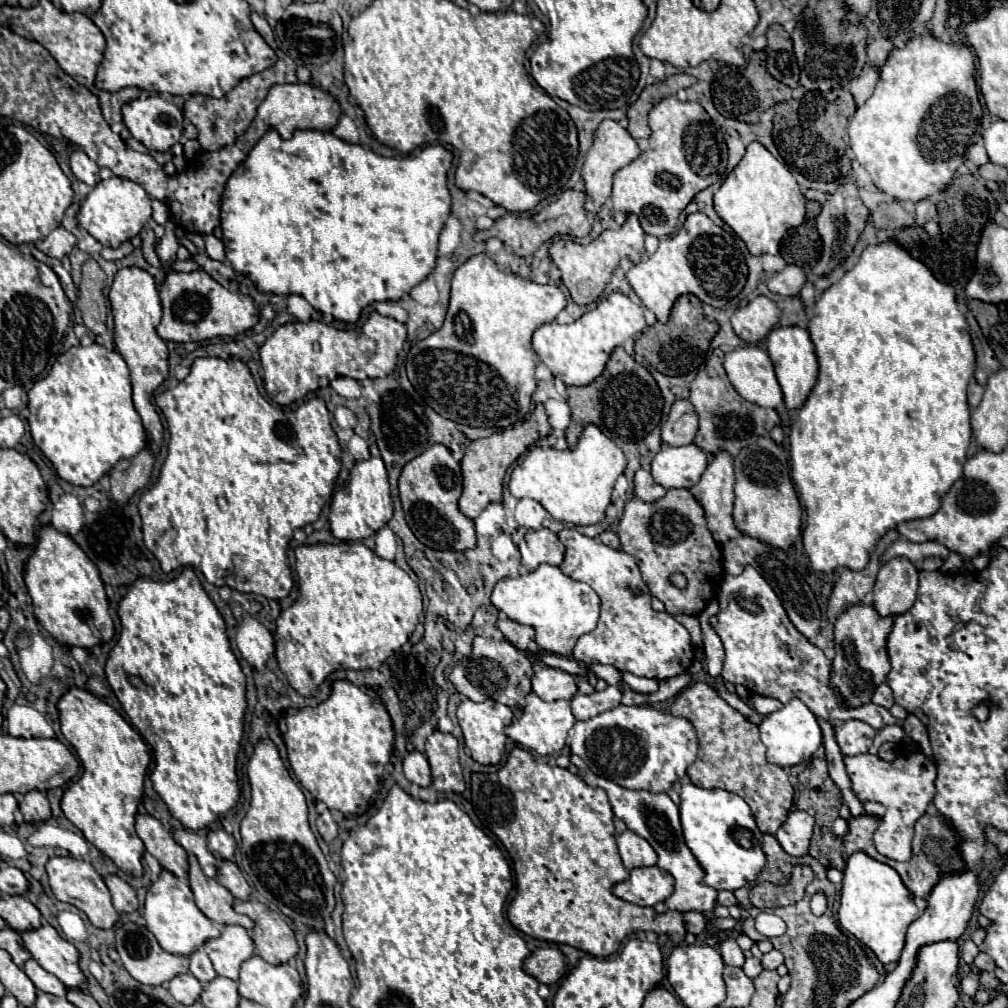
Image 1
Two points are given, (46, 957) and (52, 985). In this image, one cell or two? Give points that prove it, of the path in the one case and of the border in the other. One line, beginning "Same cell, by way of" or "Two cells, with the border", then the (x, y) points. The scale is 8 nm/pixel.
Two cells, with the border (31, 957), (44, 970), (54, 974), (67, 987)

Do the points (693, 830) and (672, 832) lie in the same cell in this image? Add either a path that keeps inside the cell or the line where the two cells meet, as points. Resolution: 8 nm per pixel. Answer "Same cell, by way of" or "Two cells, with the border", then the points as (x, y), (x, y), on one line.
Two cells, with the border (679, 805), (683, 837), (691, 853), (694, 854), (699, 865), (703, 868), (703, 885), (711, 886), (711, 889), (719, 891)

